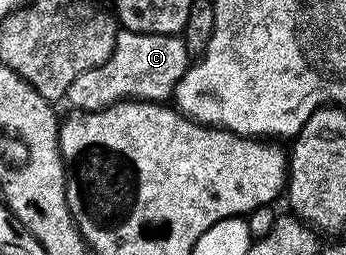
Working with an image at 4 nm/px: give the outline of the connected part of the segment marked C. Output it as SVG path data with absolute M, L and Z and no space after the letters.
M122 29L112 55L100 67L76 75L65 95L75 110L87 113L115 105L117 101L156 101L166 103L173 98L174 89L190 68L192 59L178 35L144 35Z

